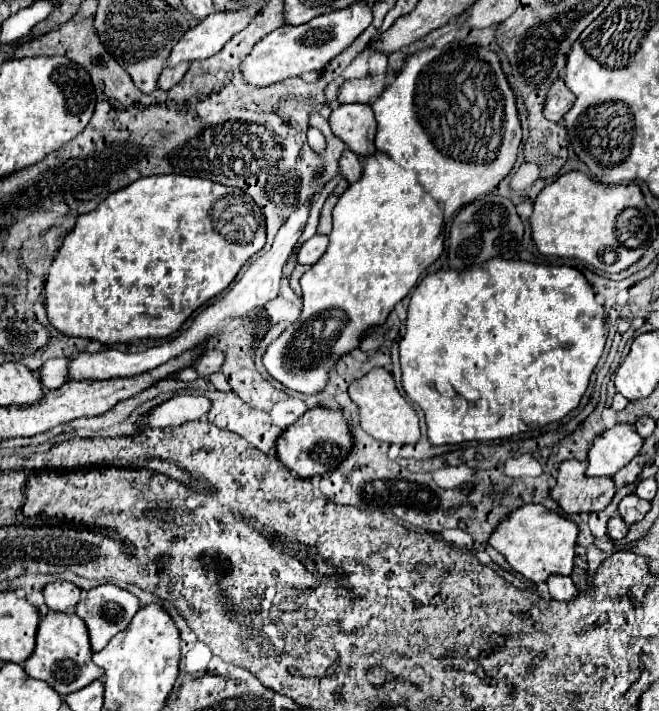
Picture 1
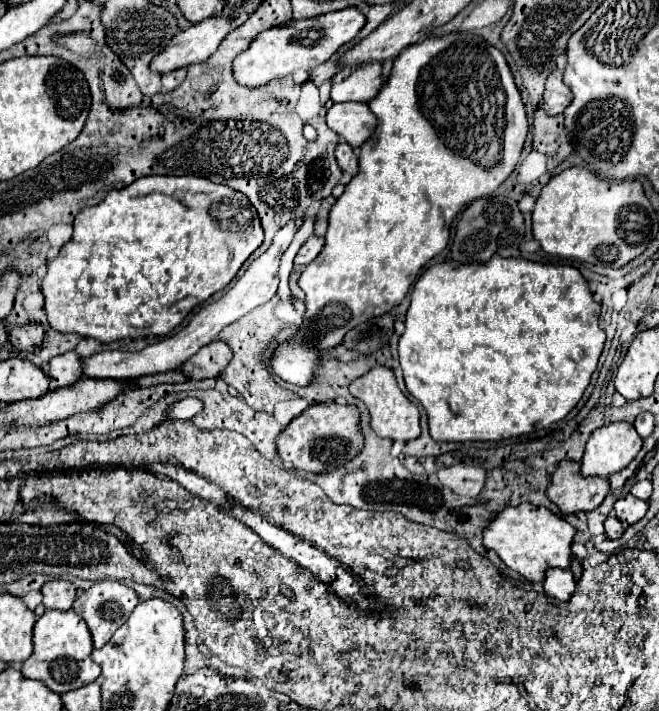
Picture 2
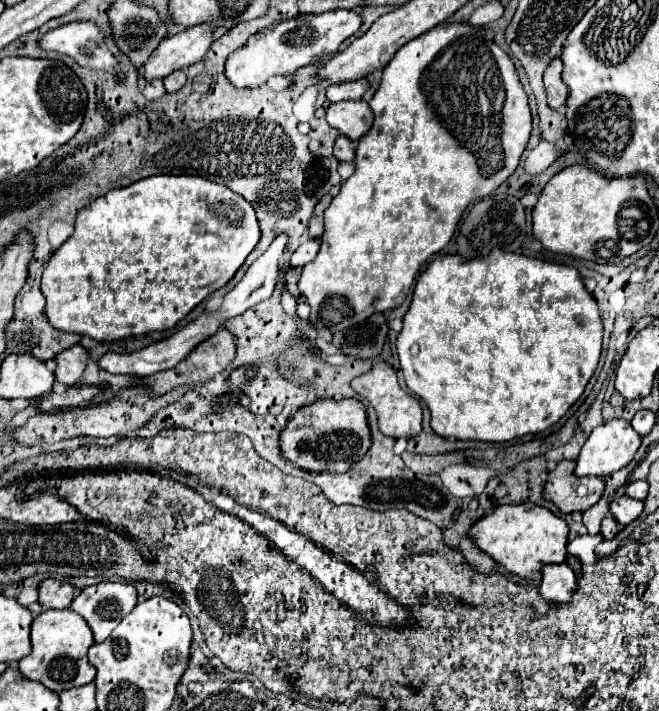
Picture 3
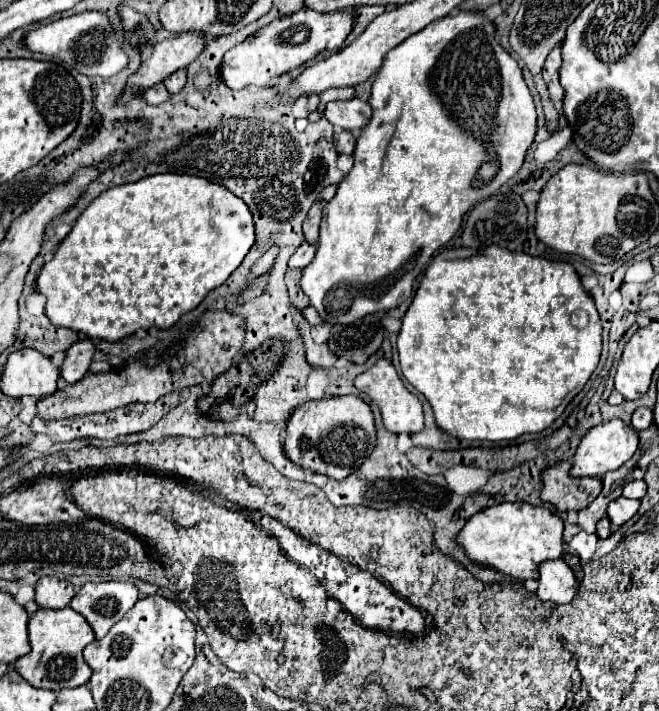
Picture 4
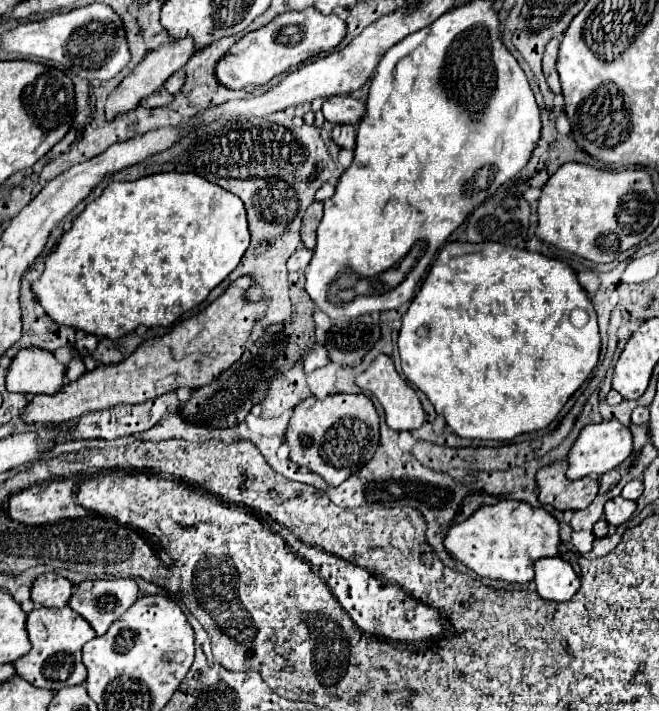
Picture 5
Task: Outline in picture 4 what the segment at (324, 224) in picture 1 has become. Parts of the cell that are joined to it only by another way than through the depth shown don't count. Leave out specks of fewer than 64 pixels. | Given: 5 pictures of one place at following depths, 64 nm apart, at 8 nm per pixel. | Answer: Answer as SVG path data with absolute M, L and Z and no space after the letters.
M324 200L314 202L314 204L310 206L310 212L308 212L306 220L304 220L302 230L304 230L304 238L306 238L308 244L316 244L316 242L318 242L318 228L320 228L320 220L322 220L322 208L324 208L324 204L326 204Z

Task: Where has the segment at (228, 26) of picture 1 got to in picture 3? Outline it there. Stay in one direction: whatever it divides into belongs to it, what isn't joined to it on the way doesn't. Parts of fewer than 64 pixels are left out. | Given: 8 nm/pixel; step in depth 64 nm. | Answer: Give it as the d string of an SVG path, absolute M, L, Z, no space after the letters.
M208 24L186 28L176 36L162 40L162 44L158 44L144 64L146 82L154 78L166 78L174 70L182 70L200 62L206 56L212 40L214 28Z

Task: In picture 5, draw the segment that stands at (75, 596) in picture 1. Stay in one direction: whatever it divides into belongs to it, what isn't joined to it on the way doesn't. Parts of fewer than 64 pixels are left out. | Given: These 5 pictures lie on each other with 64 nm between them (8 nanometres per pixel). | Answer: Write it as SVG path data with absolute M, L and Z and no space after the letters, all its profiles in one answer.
M56 572L40 574L32 582L30 596L36 606L62 608L68 604L70 596L72 596L72 584Z

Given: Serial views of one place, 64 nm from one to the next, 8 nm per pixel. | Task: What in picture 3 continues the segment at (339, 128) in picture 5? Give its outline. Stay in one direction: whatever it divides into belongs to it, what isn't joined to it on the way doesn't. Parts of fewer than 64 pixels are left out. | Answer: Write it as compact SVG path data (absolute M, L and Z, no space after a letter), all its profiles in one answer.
M338 136L336 138L336 144L334 144L334 156L340 160L340 162L352 162L354 158L354 142L346 136Z

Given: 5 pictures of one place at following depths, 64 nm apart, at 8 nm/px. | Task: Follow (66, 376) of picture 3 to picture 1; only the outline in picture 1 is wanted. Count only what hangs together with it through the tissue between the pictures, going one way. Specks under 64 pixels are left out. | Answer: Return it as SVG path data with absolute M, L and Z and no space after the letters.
M52 358L40 368L40 378L48 390L60 388L66 384L66 368L70 358Z

